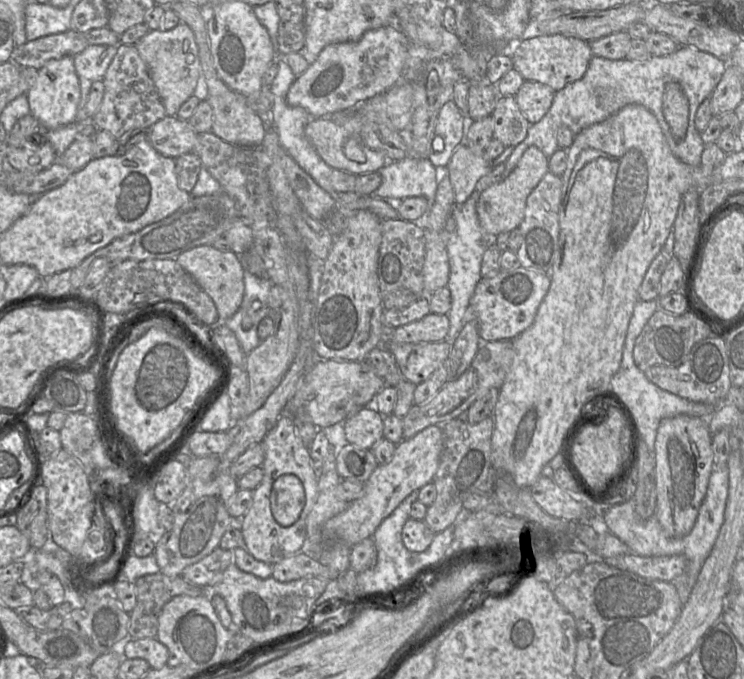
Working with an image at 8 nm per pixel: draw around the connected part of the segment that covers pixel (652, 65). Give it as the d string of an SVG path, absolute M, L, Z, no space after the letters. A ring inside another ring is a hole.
M680 45L669 55L652 56L647 60L610 60L593 56L583 77L557 91L545 116L539 122L530 124L526 138L514 147L505 162L506 168L501 175L501 180L510 175L525 150L530 146L536 146L550 158L559 149L557 132L562 126L569 127L577 135L584 128L606 120L628 104L640 104L651 111L673 154L688 165L700 166L706 145L701 138L701 133L695 127L696 112L702 102L711 96L727 64L712 54L699 50L694 45ZM670 82L680 84L689 101L688 129L682 141L677 141L673 137L662 111L665 87Z

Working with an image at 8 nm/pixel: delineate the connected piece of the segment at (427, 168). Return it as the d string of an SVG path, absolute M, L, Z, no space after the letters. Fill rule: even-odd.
M405 157L389 161L379 171L381 185L372 194L388 201L401 201L409 197L424 197L428 211L433 206L438 187L436 168L428 158Z

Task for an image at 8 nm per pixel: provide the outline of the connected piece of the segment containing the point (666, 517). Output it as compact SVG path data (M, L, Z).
M678 415L662 419L657 429L654 454L655 515L668 536L683 537L694 526L713 470L712 435L708 429L708 418Z

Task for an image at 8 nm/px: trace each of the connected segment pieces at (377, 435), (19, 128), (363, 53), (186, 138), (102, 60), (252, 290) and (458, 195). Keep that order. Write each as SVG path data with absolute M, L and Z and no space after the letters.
M367 407L360 408L343 423L347 443L371 449L383 438L383 415Z
M31 113L16 121L7 142L21 149L38 150L49 141L48 129Z
M394 24L366 31L357 41L327 45L289 88L286 102L321 118L353 108L401 81L408 56L407 36Z
M165 116L147 130L145 138L158 153L176 159L193 151L198 134L188 121Z
M89 45L81 53L74 56L82 101L87 103L92 84L103 80L117 50L118 45Z
M244 270L244 295L239 309L227 320L225 326L235 335L244 354L255 349L260 340L257 327L260 321L274 312L267 305L272 283Z
M467 144L459 145L447 165L455 204L465 202L476 190L479 180L493 169L483 153L475 153Z

